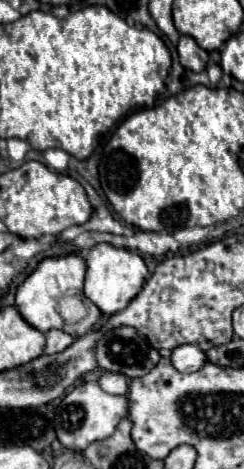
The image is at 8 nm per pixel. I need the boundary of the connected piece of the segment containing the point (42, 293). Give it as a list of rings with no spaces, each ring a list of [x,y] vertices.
[[[68,254],[68,256],[58,256],[58,258],[46,258],[38,264],[38,268],[18,286],[16,292],[16,310],[20,316],[36,330],[48,332],[52,328],[62,330],[64,320],[58,314],[58,302],[64,294],[72,290],[82,290],[84,286],[84,258]]]

